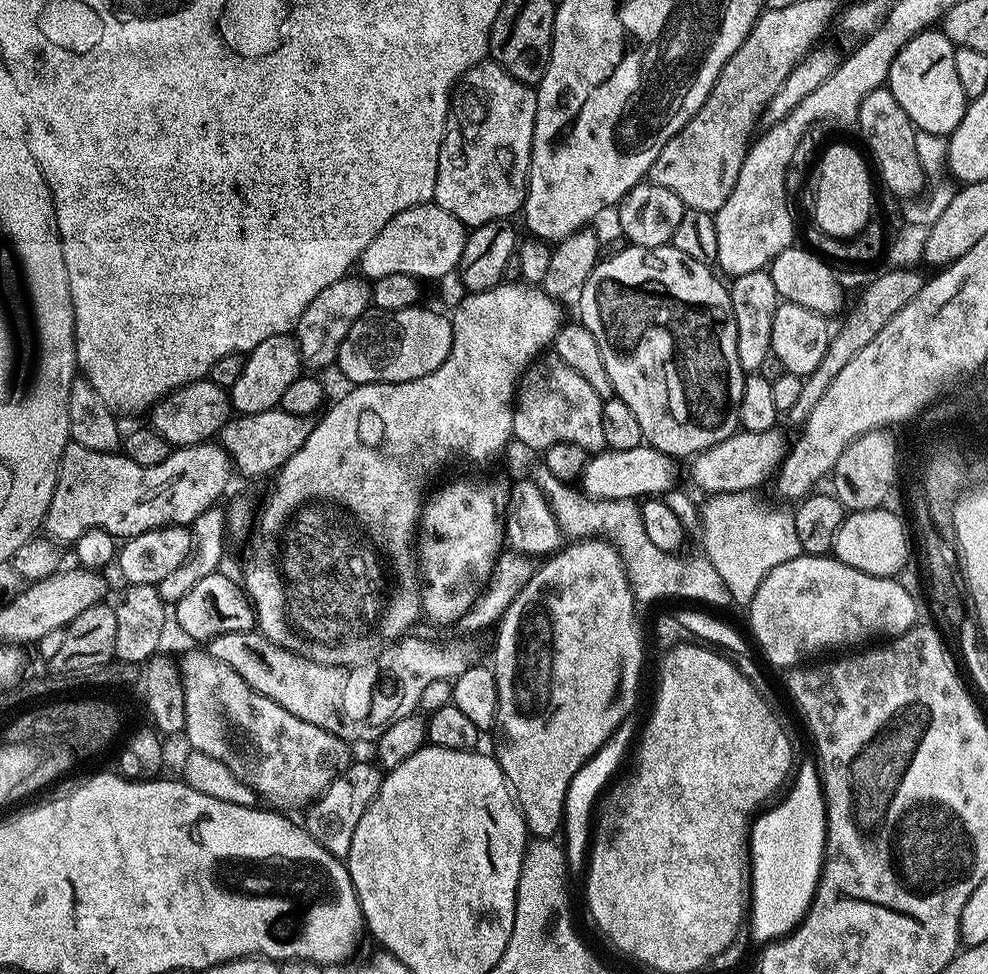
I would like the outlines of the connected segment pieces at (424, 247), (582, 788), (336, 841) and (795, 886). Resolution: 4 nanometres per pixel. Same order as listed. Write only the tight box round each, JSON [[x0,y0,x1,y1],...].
[[358,202,468,280],[562,715,638,874],[304,760,382,857],[750,764,826,942]]

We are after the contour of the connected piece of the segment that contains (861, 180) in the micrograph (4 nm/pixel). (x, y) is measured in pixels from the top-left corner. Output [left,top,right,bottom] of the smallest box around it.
[812,144,873,238]

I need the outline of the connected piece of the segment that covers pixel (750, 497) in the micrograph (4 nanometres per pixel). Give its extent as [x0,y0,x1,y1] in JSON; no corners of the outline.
[698,492,802,606]

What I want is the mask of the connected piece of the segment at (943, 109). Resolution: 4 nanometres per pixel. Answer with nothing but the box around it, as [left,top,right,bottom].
[887,30,966,138]

